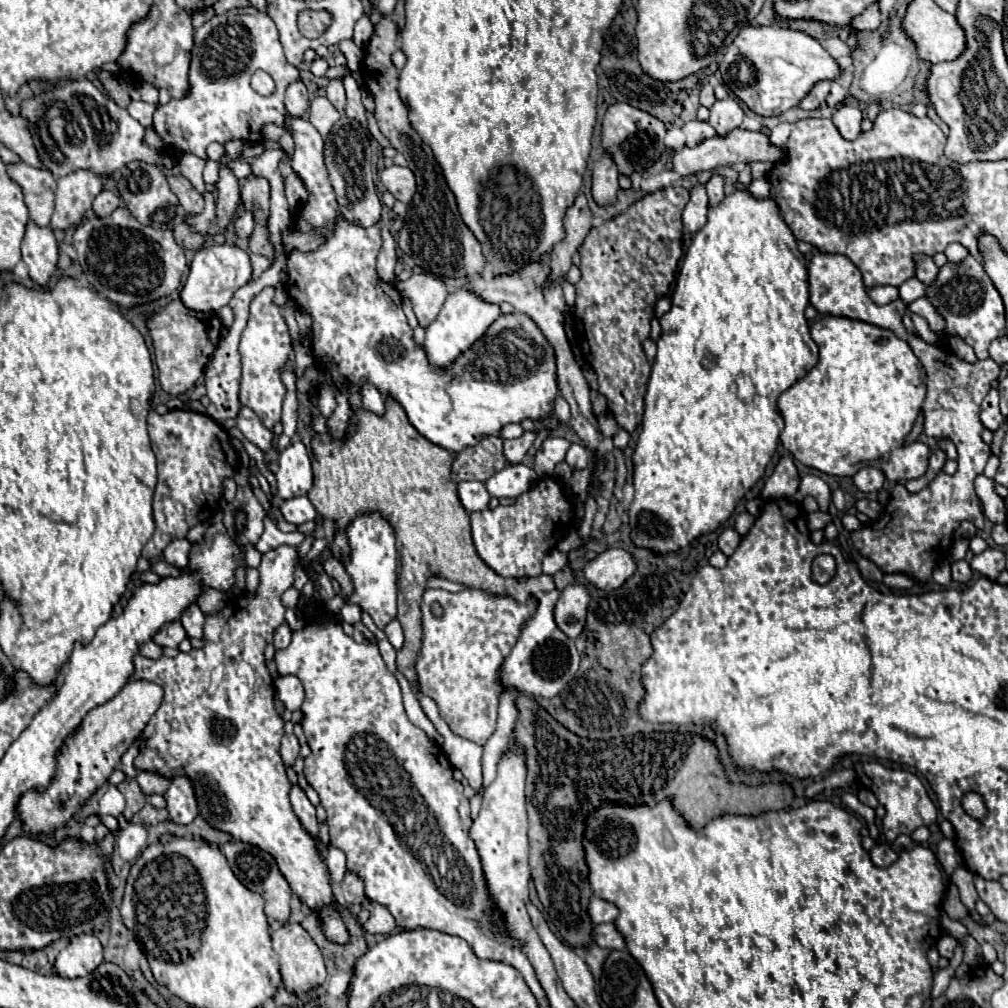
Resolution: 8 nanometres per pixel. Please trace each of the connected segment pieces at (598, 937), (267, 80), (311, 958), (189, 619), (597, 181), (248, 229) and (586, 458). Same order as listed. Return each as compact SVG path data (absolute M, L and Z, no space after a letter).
M602 923L602 925L594 925L592 927L592 941L598 947L606 947L606 949L624 949L624 937L618 933L618 929L614 931L614 923Z
M256 71L256 73L252 75L252 89L260 91L262 95L268 95L268 93L274 91L274 81L272 81L272 77L270 77L268 73Z
M282 925L272 931L272 943L280 957L280 973L286 989L306 993L310 987L326 979L322 953L302 925Z
M190 605L184 613L182 613L182 625L188 633L188 637L202 637L204 635L204 615L200 611L198 605Z
M602 151L602 157L594 163L592 169L592 195L600 205L608 205L616 199L618 191L618 167L614 167L614 159Z
M244 209L244 213L234 219L234 231L240 239L248 239L252 235L254 227L256 227L256 217L250 209Z
M572 443L572 447L566 453L566 463L572 469L584 469L584 467L588 467L590 465L590 455L588 455L588 451L584 451L584 445Z

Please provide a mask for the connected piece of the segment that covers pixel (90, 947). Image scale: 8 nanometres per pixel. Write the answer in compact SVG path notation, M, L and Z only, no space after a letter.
M82 935L64 947L54 963L56 975L78 979L92 973L102 963L102 945L96 935Z

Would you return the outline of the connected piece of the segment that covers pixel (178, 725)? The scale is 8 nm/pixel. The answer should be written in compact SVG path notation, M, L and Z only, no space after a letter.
M282 545L282 547L278 547L278 549L274 549L274 551L266 553L266 555L262 555L262 563L260 563L260 567L258 567L258 571L260 571L260 587L258 587L256 595L254 595L254 597L246 597L246 595L244 595L244 597L240 597L238 601L234 601L232 605L228 603L230 609L226 607L226 609L224 609L226 613L220 613L220 617L222 617L224 621L220 621L220 619L208 619L208 623L212 621L212 629L210 629L210 635L206 637L206 645L204 645L202 649L192 649L190 653L178 653L178 657L160 657L160 659L156 659L156 661L154 661L154 659L148 659L148 657L142 657L142 655L136 655L136 657L134 657L136 669L134 669L134 675L132 675L130 679L148 679L148 681L154 681L154 683L158 683L158 685L164 687L162 705L160 705L160 709L152 715L150 723L146 725L146 729L144 729L144 733L142 733L142 737L144 737L144 747L140 749L140 755L136 757L134 765L136 765L136 769L158 771L158 773L162 773L162 775L168 777L168 779L172 779L172 777L176 777L176 775L186 775L186 777L190 777L190 779L194 781L200 815L202 815L212 827L230 833L234 839L246 841L246 843L250 843L250 845L260 847L262 851L268 851L268 853L276 859L278 869L282 871L284 879L290 883L292 895L302 903L302 907L306 907L308 911L316 911L316 913L320 915L320 927L322 927L322 933L326 935L326 939L332 941L332 943L338 943L338 945L346 945L346 943L350 943L350 933L348 933L348 929L346 929L346 923L344 923L344 919L342 919L340 909L338 909L336 903L334 903L334 891L332 891L330 873L328 873L328 869L326 869L326 865L324 865L324 857L322 857L322 853L320 853L318 841L302 827L302 823L298 823L298 817L292 813L292 807L290 807L290 801L288 801L290 781L288 781L288 777L286 777L286 769L284 769L284 763L282 763L282 757L280 757L280 739L282 739L282 735L284 735L284 721L280 719L280 715L278 715L276 709L274 709L274 685L272 685L272 677L270 677L270 673L268 673L268 669L266 669L266 665L264 665L264 649L266 649L268 643L272 643L272 637L274 637L274 631L278 629L278 625L284 623L284 611L286 611L286 609L284 609L282 603L280 603L280 595L282 595L288 587L292 587L292 583L294 583L294 571L296 571L296 567L298 567L298 559L300 559L298 549L292 547L292 545Z

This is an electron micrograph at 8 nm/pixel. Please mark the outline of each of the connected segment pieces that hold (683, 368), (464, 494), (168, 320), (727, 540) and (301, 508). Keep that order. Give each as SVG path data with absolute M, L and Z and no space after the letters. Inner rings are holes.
M736 189L734 193L726 195L722 203L708 209L708 223L692 237L692 243L684 255L682 267L678 271L674 295L672 295L672 307L670 311L660 319L662 335L656 341L658 355L652 365L652 375L648 381L648 391L644 399L644 421L642 421L642 433L638 437L638 445L634 451L634 501L630 505L628 517L630 517L630 537L640 547L650 547L658 553L678 551L680 547L686 547L692 539L698 535L714 531L720 523L724 523L736 503L744 497L744 493L764 475L764 469L768 461L772 459L778 437L784 429L784 421L776 409L776 401L780 393L790 389L794 383L798 383L810 369L818 363L818 345L812 341L808 331L808 321L804 317L804 311L810 303L810 285L808 285L808 267L804 255L796 249L798 241L794 239L790 227L786 227L786 221L782 219L778 211L778 203L770 197L754 197L748 189Z
M462 481L462 483L458 483L458 495L460 495L460 501L462 501L462 505L468 513L486 509L488 501L490 501L490 495L488 495L482 481Z
M170 301L166 309L150 319L150 335L156 353L158 379L166 393L186 393L204 373L208 357L214 353L220 339L222 321L214 313L196 313L186 309L180 301Z
M724 529L724 531L720 533L720 537L718 537L718 547L720 547L720 551L722 551L724 555L732 555L734 549L738 547L740 539L742 539L742 537L740 537L734 529Z
M298 497L298 499L282 501L280 511L282 511L282 517L288 523L294 523L294 525L302 525L306 521L314 521L316 515L318 515L316 507L310 503L308 497Z

